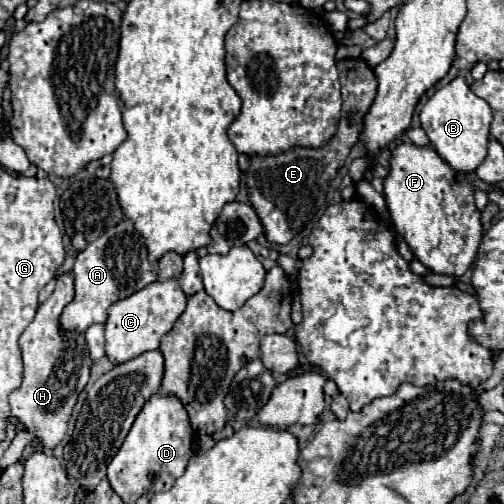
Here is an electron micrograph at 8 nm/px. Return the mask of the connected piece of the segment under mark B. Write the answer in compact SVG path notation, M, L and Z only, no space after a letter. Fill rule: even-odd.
M455 77L451 83L435 91L435 95L423 105L419 117L421 117L421 127L429 135L435 151L445 163L449 163L453 171L471 173L483 163L487 155L489 127L493 121L493 113L487 101L477 97L469 89L463 77Z

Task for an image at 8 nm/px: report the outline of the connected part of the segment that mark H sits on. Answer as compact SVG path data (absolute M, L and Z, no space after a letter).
M73 271L61 273L57 277L55 291L51 297L37 309L35 319L27 325L19 339L19 347L23 351L23 383L9 395L11 417L15 417L33 437L39 447L47 444L59 445L67 431L67 423L77 401L77 395L83 391L91 373L91 359L87 351L85 337L77 331L71 335L59 333L59 313L63 307L75 297L73 287L75 275Z

